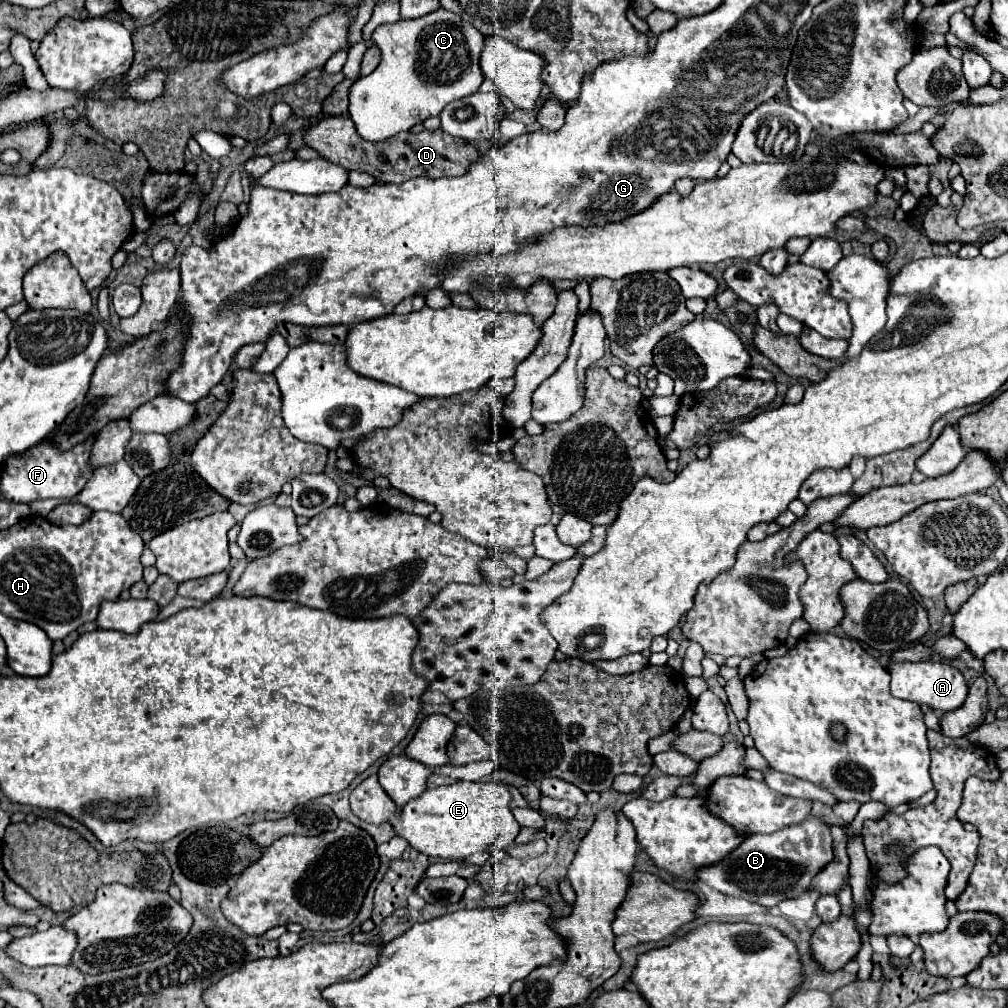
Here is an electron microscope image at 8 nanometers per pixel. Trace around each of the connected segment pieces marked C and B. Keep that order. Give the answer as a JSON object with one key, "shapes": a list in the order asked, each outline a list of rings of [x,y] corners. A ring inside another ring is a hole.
{"shapes":[[[[438,8],[418,20],[412,18],[382,24],[374,30],[372,40],[382,52],[382,62],[372,74],[360,76],[350,88],[350,116],[358,134],[362,134],[362,138],[366,140],[382,142],[398,132],[410,130],[414,124],[420,124],[430,116],[438,116],[448,102],[474,94],[484,82],[478,64],[484,36],[474,26],[470,26],[470,22],[464,22],[458,14],[450,10]]],[[[808,816],[804,822],[782,828],[774,834],[752,834],[724,860],[702,868],[700,882],[728,894],[746,898],[760,906],[776,906],[780,900],[808,890],[812,878],[832,860],[832,836],[826,820]]]]}

